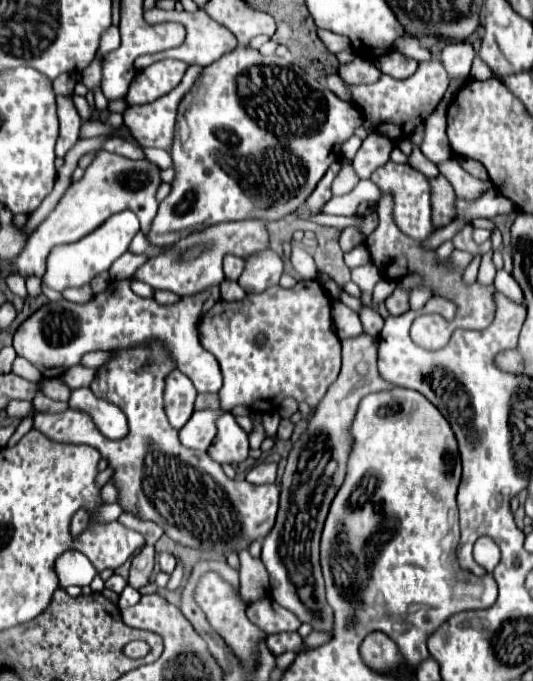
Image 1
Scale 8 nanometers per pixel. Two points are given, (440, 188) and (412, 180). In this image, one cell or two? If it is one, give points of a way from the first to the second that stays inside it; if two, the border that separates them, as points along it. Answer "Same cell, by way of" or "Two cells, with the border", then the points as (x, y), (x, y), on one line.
Two cells, with the border (430, 179), (431, 202), (433, 207), (432, 220), (433, 224), (435, 224), (435, 231)

